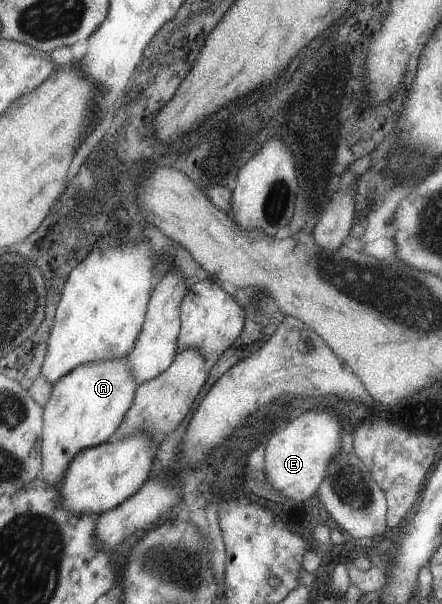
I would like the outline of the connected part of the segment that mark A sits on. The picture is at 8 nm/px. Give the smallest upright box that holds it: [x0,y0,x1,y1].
[40,355,137,485]

